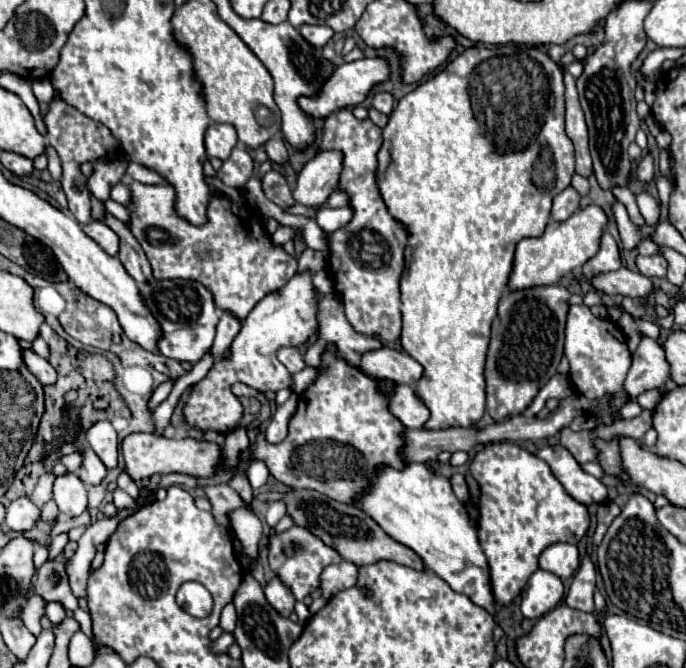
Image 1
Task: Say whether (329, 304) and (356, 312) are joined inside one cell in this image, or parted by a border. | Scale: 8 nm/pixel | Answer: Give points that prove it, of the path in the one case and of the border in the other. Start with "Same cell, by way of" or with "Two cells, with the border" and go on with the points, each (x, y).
Two cells, with the border (335, 293), (343, 302), (345, 315), (352, 328), (355, 328), (356, 332), (364, 333), (364, 336), (376, 337), (385, 345)

